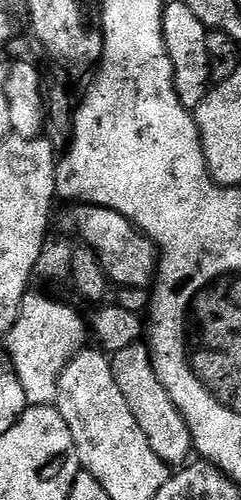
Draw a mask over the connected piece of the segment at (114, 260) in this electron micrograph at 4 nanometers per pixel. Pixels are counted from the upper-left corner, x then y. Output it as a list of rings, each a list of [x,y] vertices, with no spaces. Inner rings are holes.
[[[76,205],[68,215],[68,223],[76,230],[79,242],[97,255],[101,269],[117,288],[147,288],[153,282],[158,262],[156,244],[146,238],[129,219],[105,207]]]

